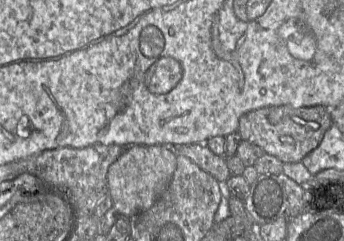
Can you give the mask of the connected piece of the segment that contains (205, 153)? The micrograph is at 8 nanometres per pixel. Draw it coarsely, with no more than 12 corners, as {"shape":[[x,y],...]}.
{"shape":[[206,144],[170,146],[224,184],[231,176],[225,156]]}

